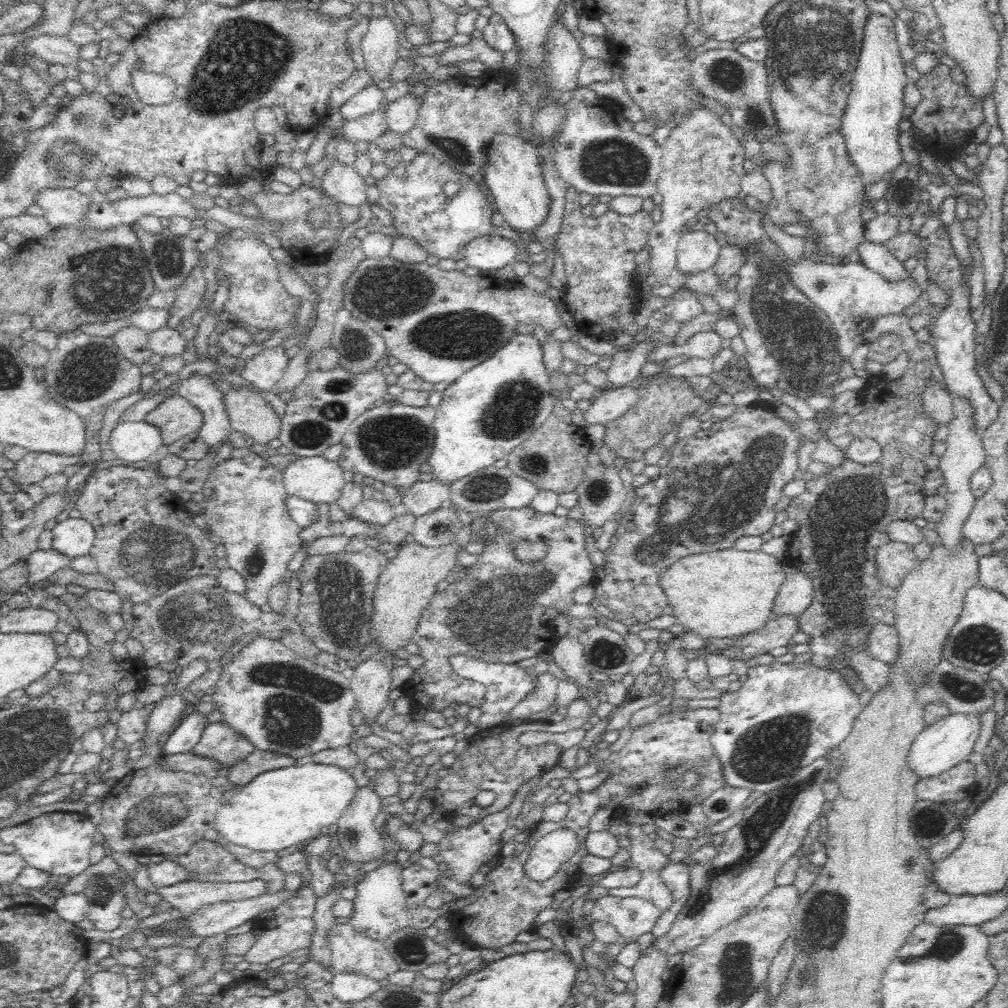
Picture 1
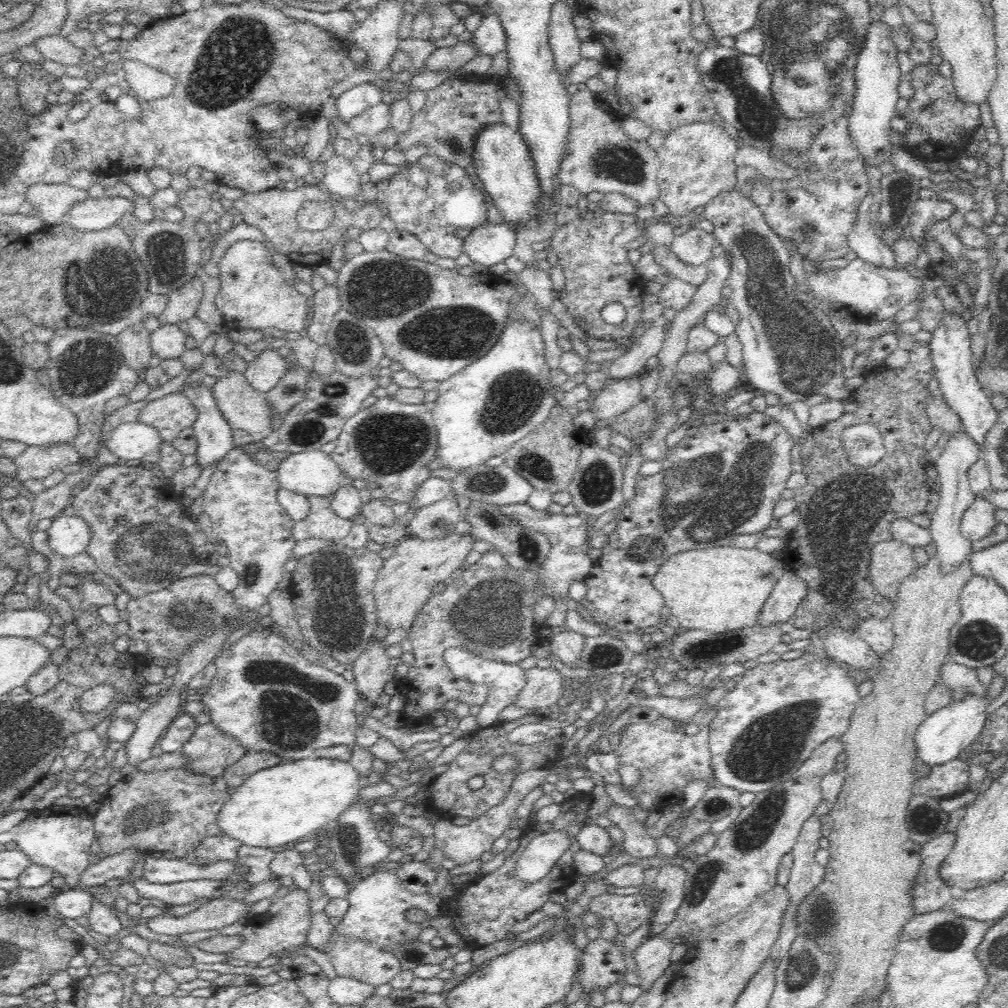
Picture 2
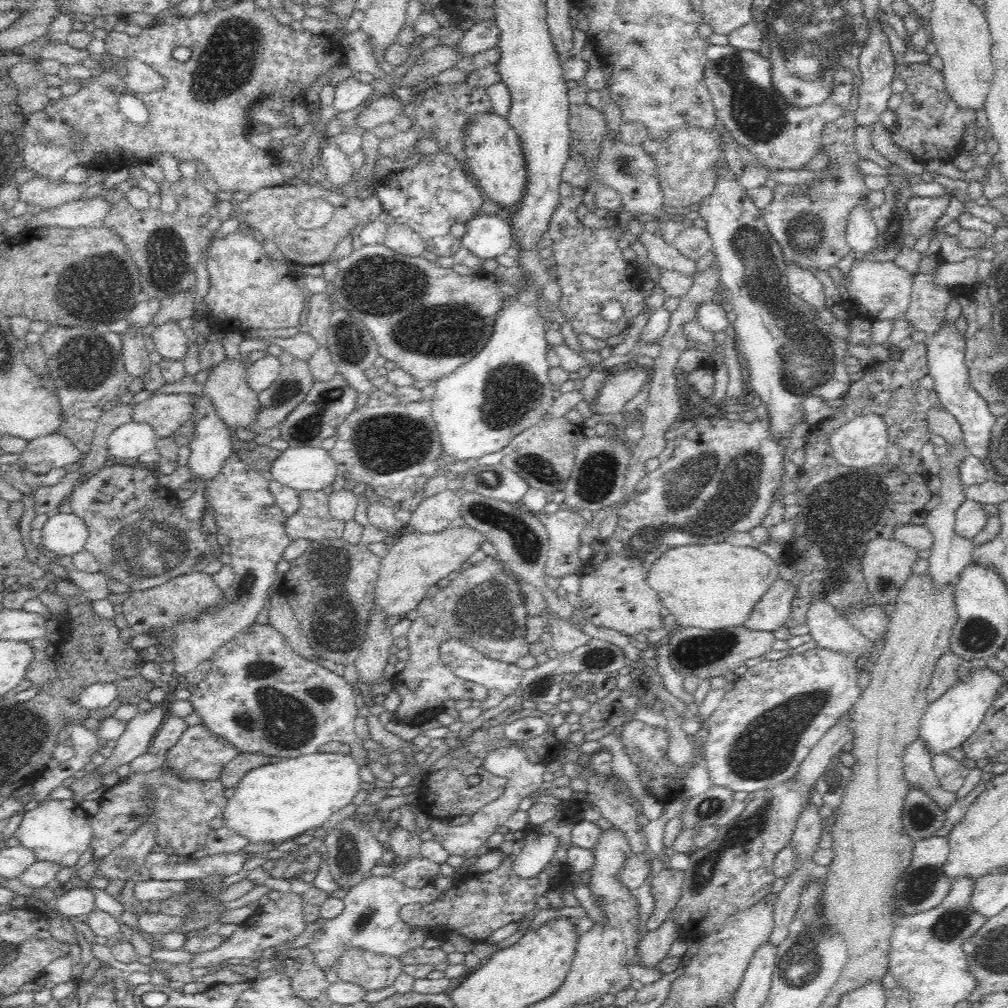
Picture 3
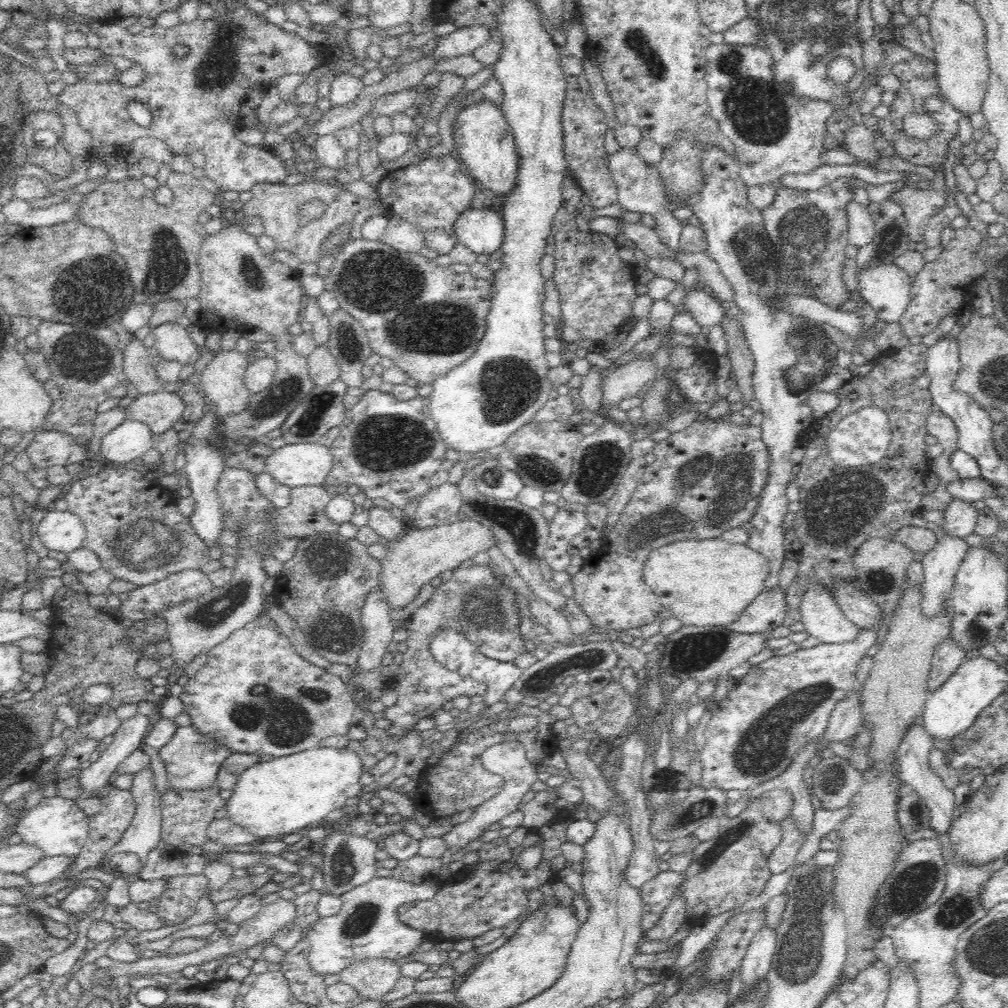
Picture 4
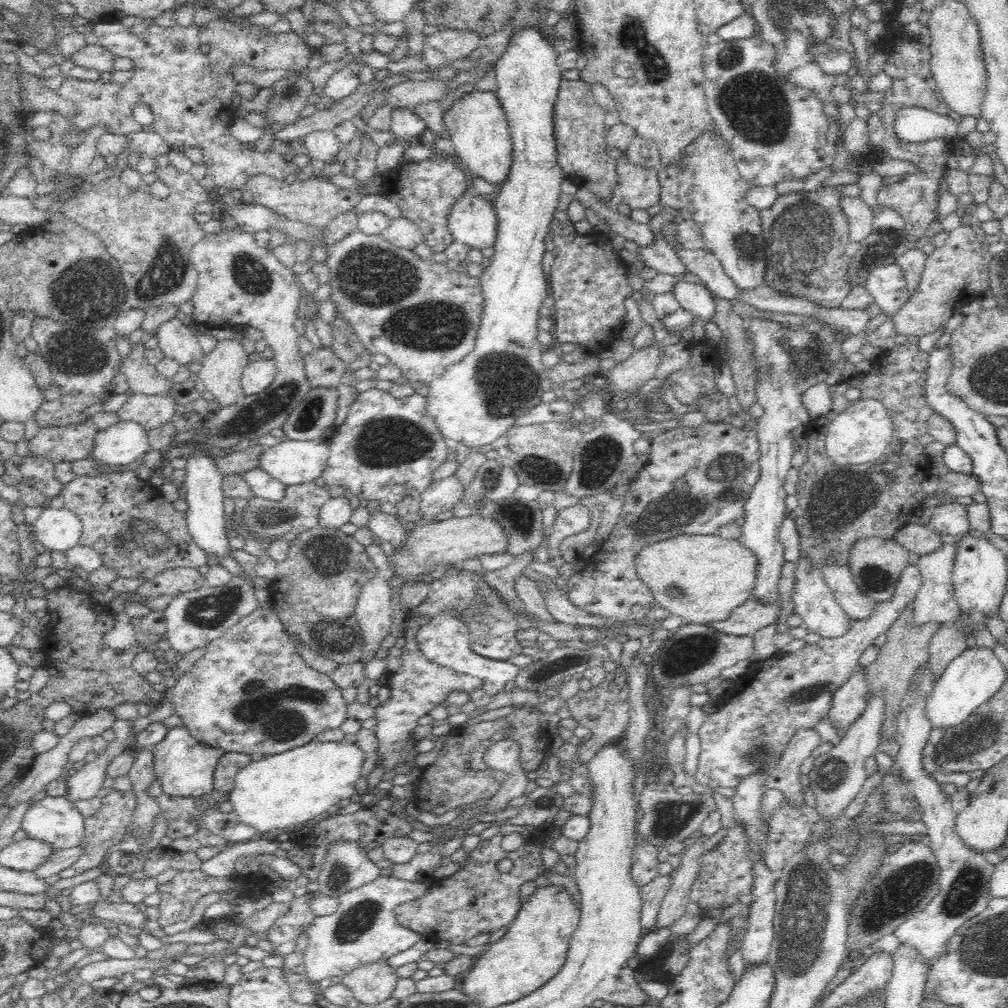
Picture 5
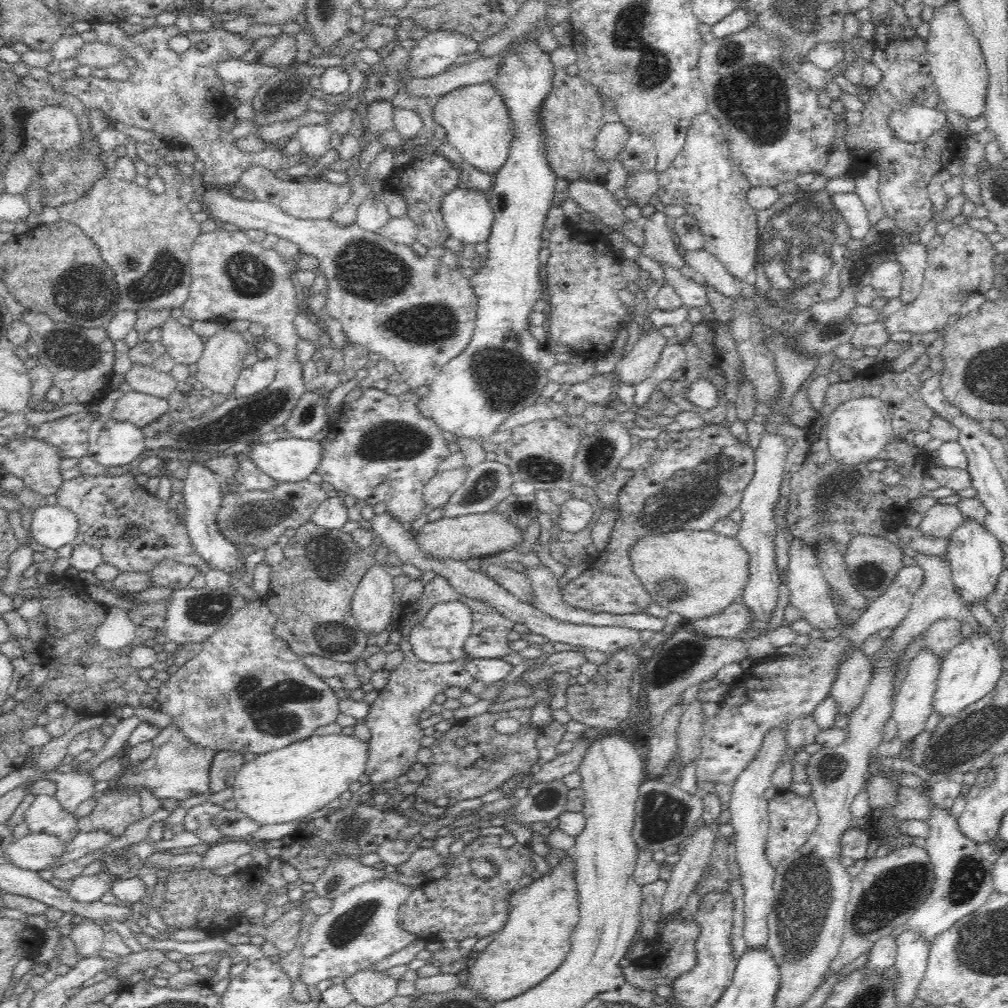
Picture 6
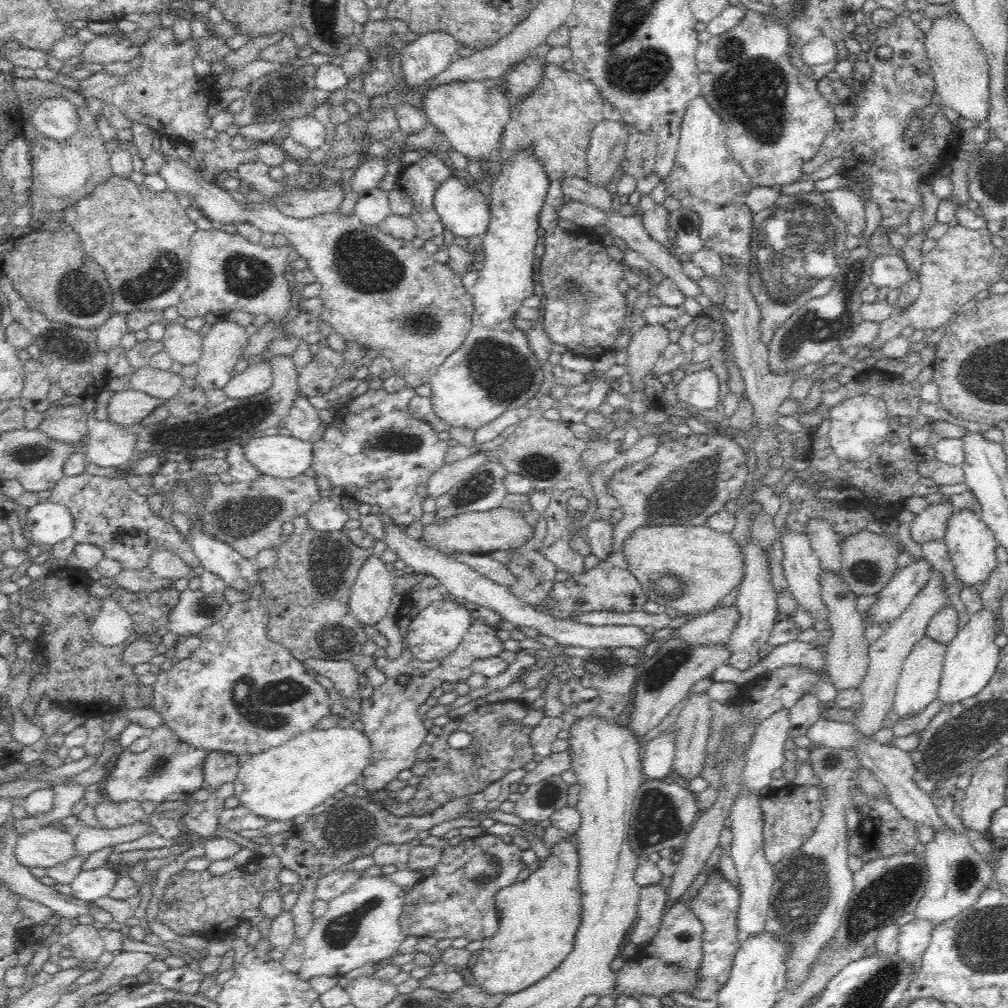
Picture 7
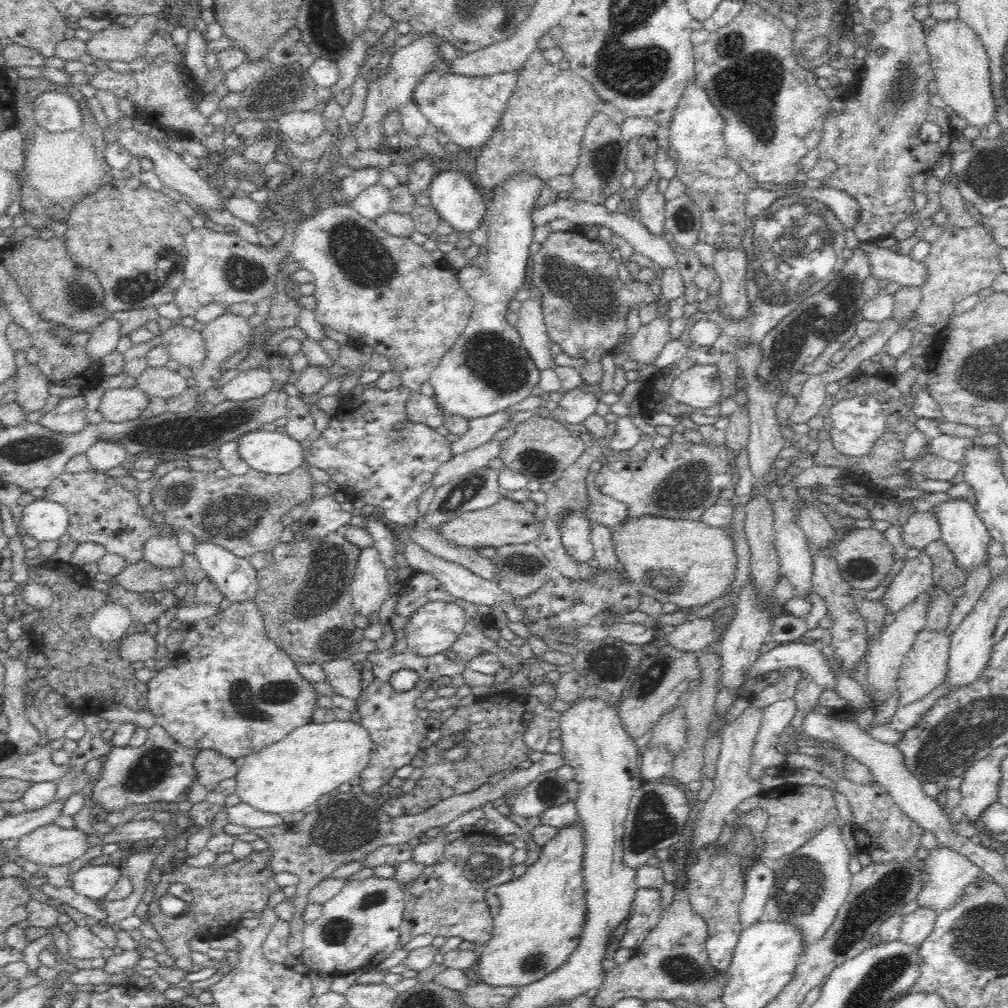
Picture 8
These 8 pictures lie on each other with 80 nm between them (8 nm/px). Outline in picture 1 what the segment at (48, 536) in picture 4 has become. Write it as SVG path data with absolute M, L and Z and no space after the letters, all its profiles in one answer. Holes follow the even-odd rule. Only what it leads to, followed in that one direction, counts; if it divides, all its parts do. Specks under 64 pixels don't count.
M66 515L53 528L53 533L52 548L74 559L88 555L96 538L94 527L87 520Z

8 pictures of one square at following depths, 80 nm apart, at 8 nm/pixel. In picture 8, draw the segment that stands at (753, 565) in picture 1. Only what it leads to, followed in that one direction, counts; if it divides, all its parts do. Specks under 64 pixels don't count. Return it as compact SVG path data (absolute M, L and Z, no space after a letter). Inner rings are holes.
M643 516L613 531L617 557L642 595L670 602L680 611L706 606L720 598L734 582L736 551L728 531L708 526L702 519L674 520Z

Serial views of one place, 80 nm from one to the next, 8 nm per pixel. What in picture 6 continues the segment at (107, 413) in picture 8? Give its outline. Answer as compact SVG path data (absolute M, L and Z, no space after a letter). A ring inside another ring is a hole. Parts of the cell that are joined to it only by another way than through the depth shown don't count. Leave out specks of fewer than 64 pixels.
M131 391L124 393L124 396L116 402L109 417L144 428L156 422L161 416L169 414L169 410L167 398Z

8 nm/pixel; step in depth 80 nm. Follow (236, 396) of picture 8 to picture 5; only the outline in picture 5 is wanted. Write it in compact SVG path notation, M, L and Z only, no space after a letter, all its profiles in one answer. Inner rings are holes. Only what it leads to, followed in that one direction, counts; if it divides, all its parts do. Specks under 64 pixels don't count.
M260 355L252 358L241 376L241 383L246 396L262 392L268 388L276 373L277 368L271 357Z

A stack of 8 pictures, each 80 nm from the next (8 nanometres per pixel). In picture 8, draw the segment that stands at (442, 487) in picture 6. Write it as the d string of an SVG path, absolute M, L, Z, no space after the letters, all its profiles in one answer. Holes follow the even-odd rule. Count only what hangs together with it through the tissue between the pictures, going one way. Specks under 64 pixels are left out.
M488 441L486 444L452 458L448 463L442 464L434 474L431 480L432 490L436 492L445 484L448 484L452 479L466 476L472 471L486 467L490 460L498 457L498 450L500 450L499 441Z

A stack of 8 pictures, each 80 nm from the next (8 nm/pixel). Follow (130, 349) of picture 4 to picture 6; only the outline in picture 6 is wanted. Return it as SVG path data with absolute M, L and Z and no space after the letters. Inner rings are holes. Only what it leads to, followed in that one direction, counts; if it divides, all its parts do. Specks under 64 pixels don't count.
M132 363L126 372L125 382L134 392L160 398L167 398L177 384L171 374L158 372L153 365L138 363Z

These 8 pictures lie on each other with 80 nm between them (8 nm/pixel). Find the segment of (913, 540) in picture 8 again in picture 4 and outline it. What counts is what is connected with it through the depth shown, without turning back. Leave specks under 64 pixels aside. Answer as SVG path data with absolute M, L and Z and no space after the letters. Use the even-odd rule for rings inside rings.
M953 499L945 508L945 532L962 539L974 534L979 513L977 510L972 502Z

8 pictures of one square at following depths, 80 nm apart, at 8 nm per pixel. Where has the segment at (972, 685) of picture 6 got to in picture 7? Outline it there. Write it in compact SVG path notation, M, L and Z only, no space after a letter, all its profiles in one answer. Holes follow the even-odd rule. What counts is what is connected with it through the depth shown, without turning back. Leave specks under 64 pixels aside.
M983 608L971 615L964 629L960 629L950 646L945 648L945 658L937 698L944 706L956 706L976 698L988 688L996 676L1000 664L1000 650L995 644L994 617L989 609Z

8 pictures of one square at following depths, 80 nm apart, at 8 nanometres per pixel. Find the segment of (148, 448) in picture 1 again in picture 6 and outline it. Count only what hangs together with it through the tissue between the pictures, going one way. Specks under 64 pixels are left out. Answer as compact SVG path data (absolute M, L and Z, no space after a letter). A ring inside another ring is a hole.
M108 416L108 420L93 420L89 426L89 455L94 461L108 468L109 466L126 466L134 464L144 457L146 449L144 433L141 428L129 422L114 420Z

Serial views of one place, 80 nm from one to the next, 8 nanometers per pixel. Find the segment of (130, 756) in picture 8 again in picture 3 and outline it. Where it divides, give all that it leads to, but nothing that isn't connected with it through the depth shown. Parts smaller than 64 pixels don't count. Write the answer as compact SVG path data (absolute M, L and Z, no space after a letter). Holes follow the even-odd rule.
M193 725L180 737L180 740L169 748L167 755L168 764L175 774L180 774L182 779L196 781L217 780L221 776L222 769L231 760L234 760L241 752L226 739L218 736L203 725Z

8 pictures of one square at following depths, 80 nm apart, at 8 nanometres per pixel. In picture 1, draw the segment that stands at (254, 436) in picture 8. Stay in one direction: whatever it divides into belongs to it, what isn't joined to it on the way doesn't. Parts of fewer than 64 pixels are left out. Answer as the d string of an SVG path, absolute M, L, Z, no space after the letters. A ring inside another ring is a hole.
M322 456L300 457L296 462L290 463L283 472L283 483L288 496L298 497L316 506L324 504L337 504L345 481L343 470L338 463L328 462Z

